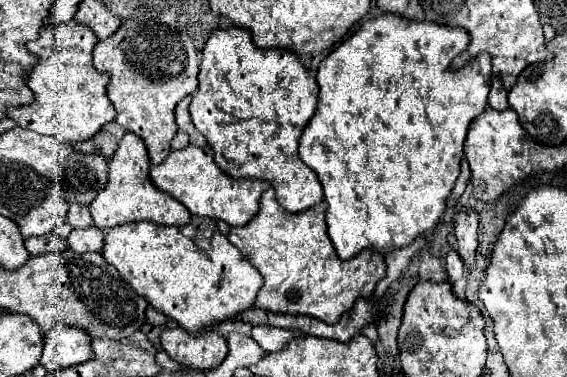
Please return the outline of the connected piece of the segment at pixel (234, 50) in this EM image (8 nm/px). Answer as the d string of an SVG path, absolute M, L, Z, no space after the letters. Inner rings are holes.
M215 30L199 66L199 88L189 106L195 128L215 152L215 164L231 178L257 178L275 188L281 208L303 212L323 200L317 174L297 154L303 128L317 112L317 82L289 50L259 50L247 30Z

